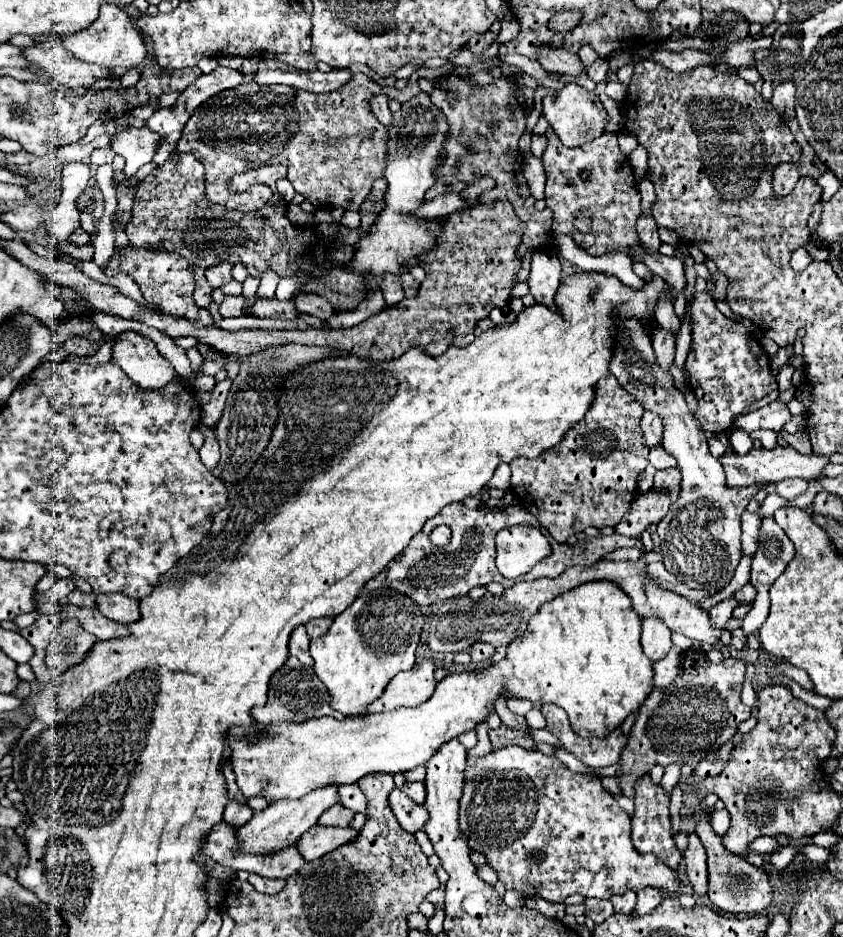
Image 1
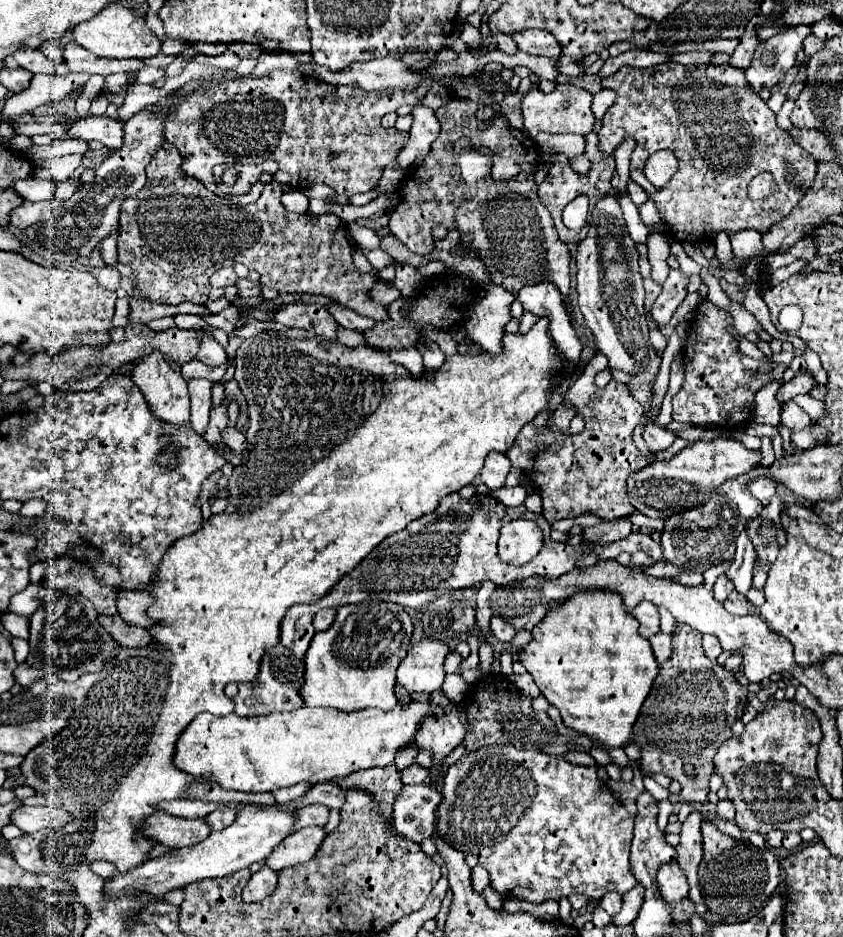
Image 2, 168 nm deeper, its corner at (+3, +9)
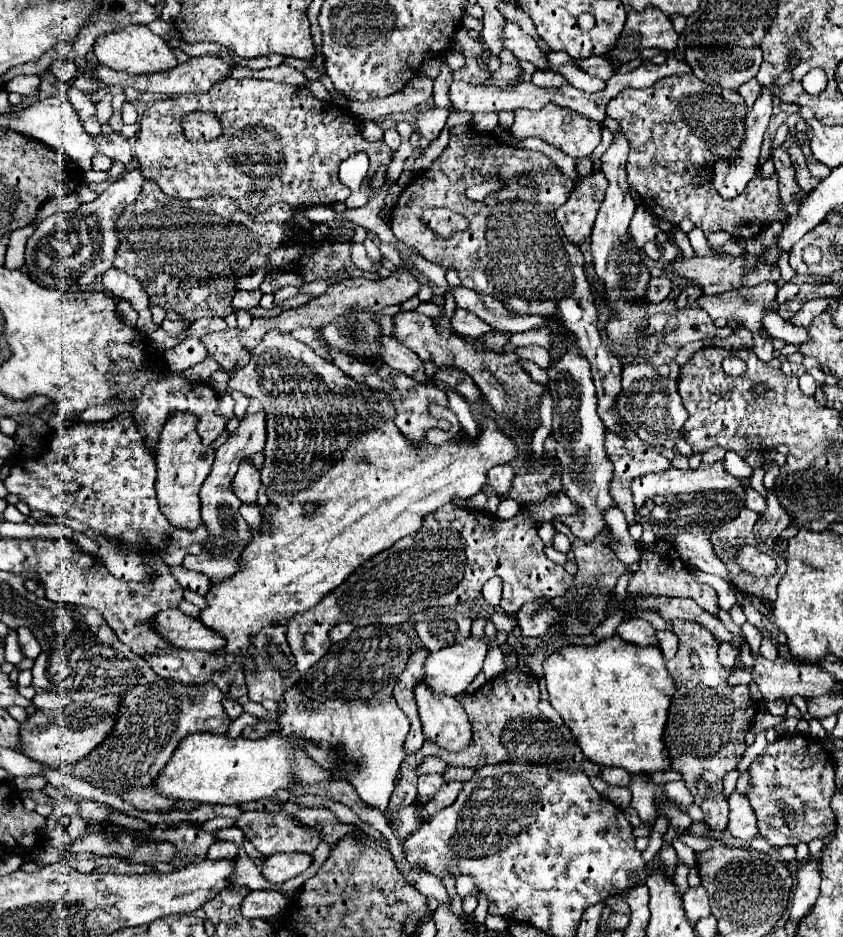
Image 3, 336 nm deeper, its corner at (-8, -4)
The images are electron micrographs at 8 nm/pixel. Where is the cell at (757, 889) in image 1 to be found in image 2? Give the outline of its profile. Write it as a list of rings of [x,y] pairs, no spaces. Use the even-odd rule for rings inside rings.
[[[702,823],[702,837],[704,857],[698,867],[698,883],[708,911],[724,917],[756,911],[780,883],[780,865],[776,855],[768,849],[758,849],[748,841],[732,839],[710,823]]]

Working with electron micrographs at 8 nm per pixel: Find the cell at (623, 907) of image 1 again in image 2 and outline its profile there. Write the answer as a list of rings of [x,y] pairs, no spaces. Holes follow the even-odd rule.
[[[608,893],[604,895],[604,899],[600,901],[600,907],[608,913],[608,915],[616,915],[620,913],[620,907],[622,907],[622,895],[616,895],[616,893]]]

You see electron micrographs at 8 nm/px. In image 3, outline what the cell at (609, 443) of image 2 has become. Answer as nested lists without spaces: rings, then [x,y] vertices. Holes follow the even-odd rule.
[[[623,424],[623,432],[627,432],[627,436],[615,436],[615,432],[607,432],[607,440],[605,440],[605,452],[607,458],[613,464],[613,472],[615,476],[611,478],[611,498],[615,500],[615,506],[621,508],[621,512],[625,514],[629,524],[637,524],[635,520],[635,508],[633,508],[633,500],[631,500],[631,484],[635,478],[651,474],[651,472],[665,472],[671,464],[665,456],[659,456],[657,452],[653,452],[649,448],[647,442],[639,440],[639,436],[635,436],[635,432],[631,432],[629,424]]]

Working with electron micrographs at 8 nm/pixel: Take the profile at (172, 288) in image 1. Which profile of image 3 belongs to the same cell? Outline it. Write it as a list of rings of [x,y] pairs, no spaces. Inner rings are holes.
[[[217,370],[209,376],[207,386],[213,386],[217,392],[225,392],[227,390],[227,380],[229,380],[229,372],[225,370]]]

